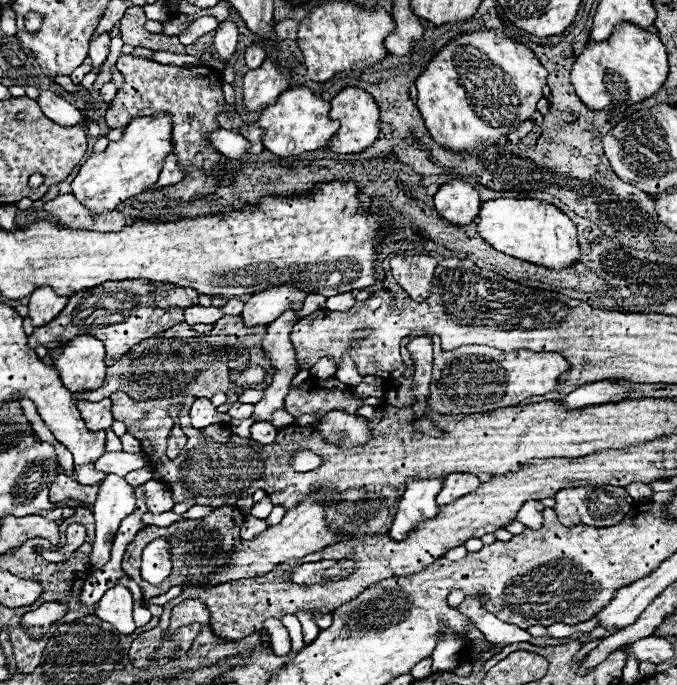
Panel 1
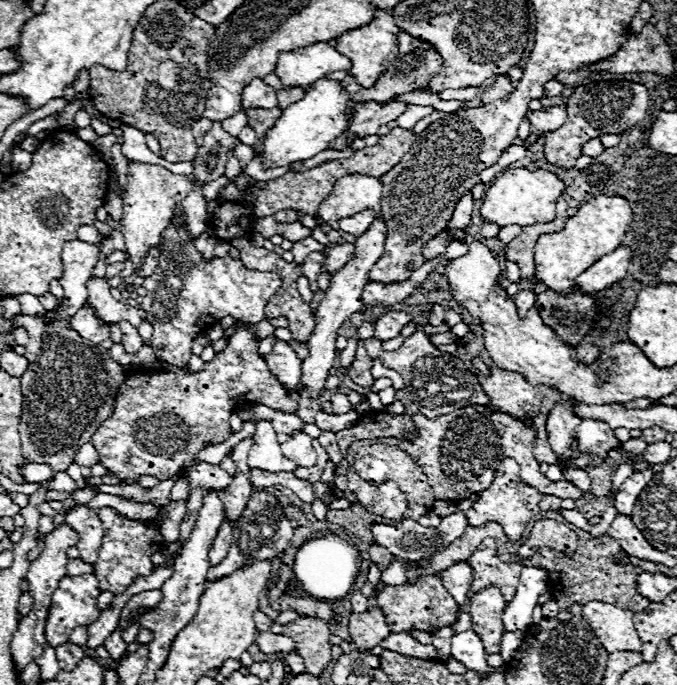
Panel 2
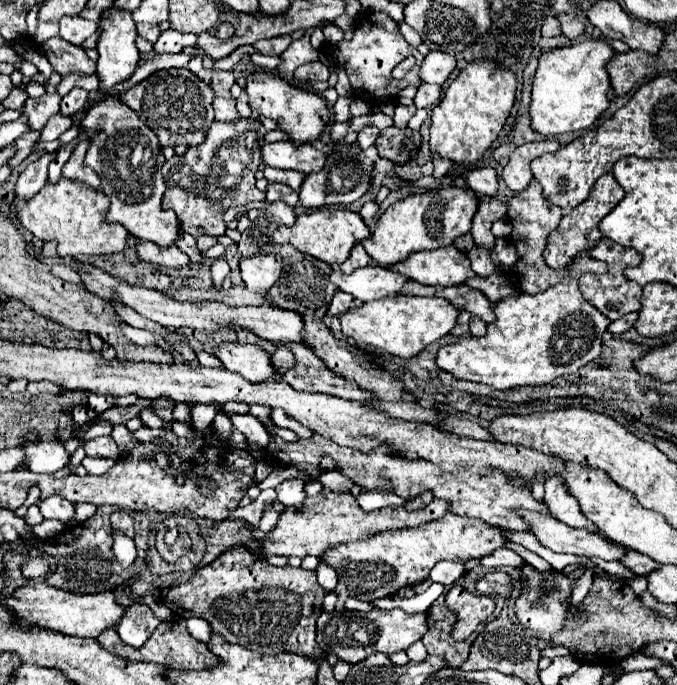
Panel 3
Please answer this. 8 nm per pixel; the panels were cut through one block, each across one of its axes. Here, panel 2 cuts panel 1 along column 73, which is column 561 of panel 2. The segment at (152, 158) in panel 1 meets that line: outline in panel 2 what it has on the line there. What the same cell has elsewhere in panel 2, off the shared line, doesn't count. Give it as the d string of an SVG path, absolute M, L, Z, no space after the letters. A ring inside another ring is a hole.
M508 168L486 190L486 198L480 206L480 218L484 222L496 224L498 228L504 228L510 224L532 226L538 222L552 222L554 206L560 194L564 194L564 182L560 182L554 174L544 170L528 172L526 168Z

